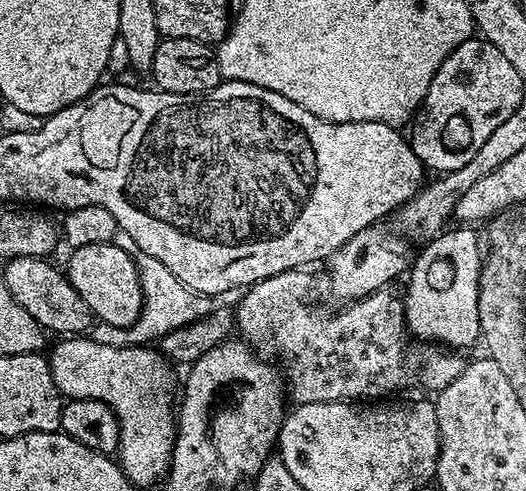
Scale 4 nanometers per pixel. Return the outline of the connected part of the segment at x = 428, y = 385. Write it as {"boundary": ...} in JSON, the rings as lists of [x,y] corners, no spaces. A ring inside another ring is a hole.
{"boundary":[[[291,268],[287,272],[273,274],[273,278],[265,278],[250,285],[242,293],[244,296],[237,303],[235,313],[238,331],[243,331],[242,339],[252,349],[259,350],[264,344],[269,351],[276,352],[283,359],[285,384],[289,389],[290,399],[292,396],[296,405],[317,402],[379,402],[384,398],[394,397],[391,396],[394,392],[399,392],[410,384],[420,384],[425,391],[431,392],[427,394],[437,394],[463,373],[465,360],[459,357],[462,355],[458,351],[446,346],[432,346],[427,342],[418,344],[409,339],[404,301],[400,297],[398,300],[391,290],[371,292],[362,300],[340,307],[343,308],[340,312],[330,316],[311,301],[311,276],[307,272],[310,271]]]}

